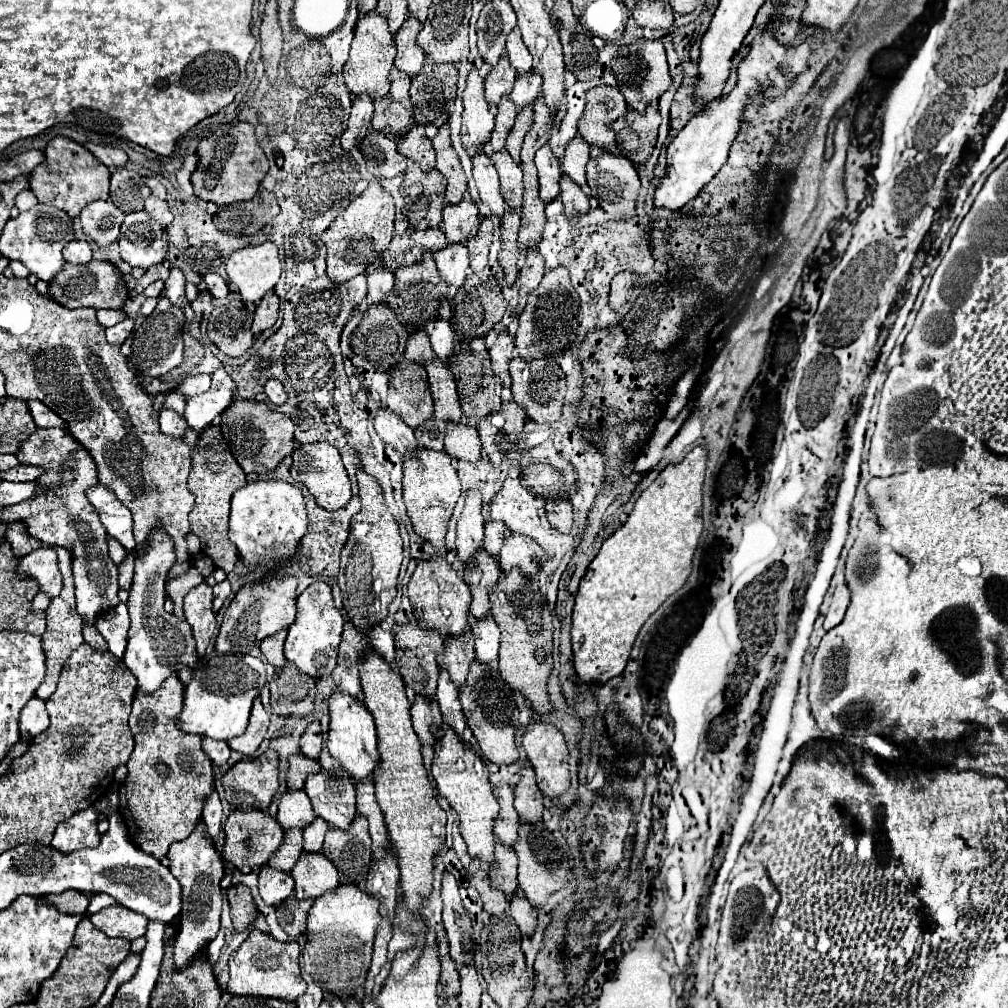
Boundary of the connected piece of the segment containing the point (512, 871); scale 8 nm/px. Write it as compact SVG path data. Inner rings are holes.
M496 843L496 863L490 867L490 883L494 889L500 889L504 895L512 897L514 891L518 889L518 857L516 853L502 845Z

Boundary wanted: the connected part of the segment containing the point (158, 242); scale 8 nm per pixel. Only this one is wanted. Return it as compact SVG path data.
M146 211L128 213L120 227L120 255L132 267L148 269L158 265L168 255L168 243L164 241L164 229Z

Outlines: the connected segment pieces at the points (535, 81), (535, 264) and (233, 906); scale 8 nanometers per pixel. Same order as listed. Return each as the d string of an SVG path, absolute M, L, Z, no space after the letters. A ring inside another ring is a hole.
M534 71L526 73L526 77L516 79L510 99L514 101L518 111L528 105L534 105L534 101L540 97L540 85L542 85L542 79L538 79L538 75Z
M528 251L526 253L526 265L522 265L520 273L518 273L518 293L520 293L520 301L518 301L518 307L514 311L514 317L518 317L526 305L526 299L528 295L538 287L540 279L544 275L544 259L540 257L538 251Z
M232 885L228 889L228 903L230 903L230 913L236 931L246 931L258 917L258 907L252 899L250 887L246 885Z

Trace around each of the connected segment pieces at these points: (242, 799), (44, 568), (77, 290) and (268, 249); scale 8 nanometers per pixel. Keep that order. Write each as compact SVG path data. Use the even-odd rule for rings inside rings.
M268 749L258 759L244 759L236 763L222 777L226 801L238 811L266 811L276 795L278 781L278 753Z
M42 547L24 555L18 561L16 577L34 579L40 587L40 593L48 595L50 599L58 597L62 589L62 575L56 565L56 553L50 547Z
M94 259L84 265L64 263L62 273L58 273L58 277L54 277L54 281L50 283L50 293L54 295L54 299L60 305L64 305L68 309L78 309L78 307L122 309L128 301L128 287L122 281L124 281L122 273L110 261L96 261Z
M266 241L262 245L240 249L226 261L226 273L232 287L242 295L244 301L258 303L280 279L282 267L278 247Z

